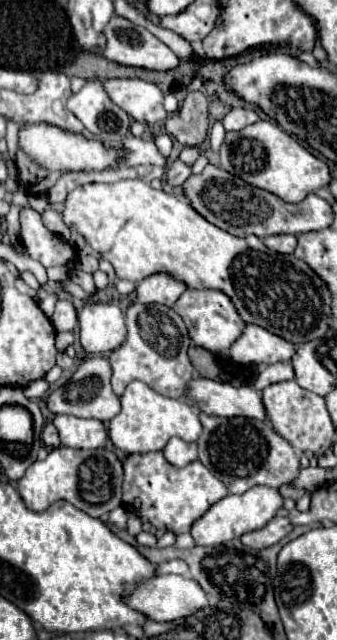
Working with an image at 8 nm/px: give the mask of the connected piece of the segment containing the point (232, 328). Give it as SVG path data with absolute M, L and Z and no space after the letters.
M184 290L184 294L174 304L174 312L184 320L194 344L214 354L230 348L230 344L242 334L246 326L246 322L242 322L242 318L238 316L234 304L230 302L230 298L218 290Z

